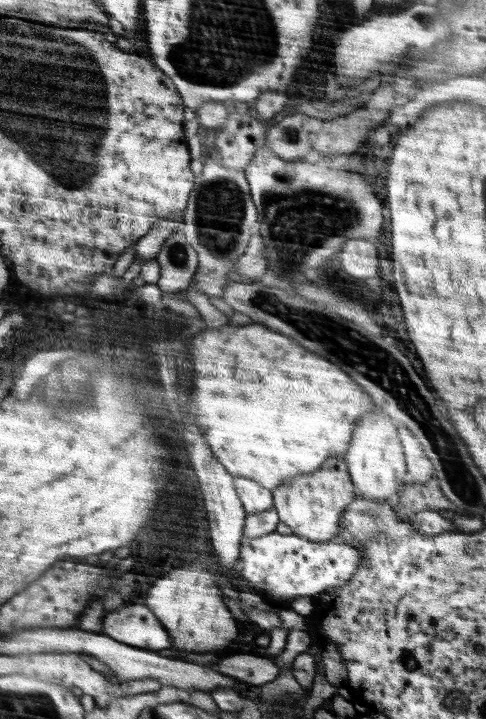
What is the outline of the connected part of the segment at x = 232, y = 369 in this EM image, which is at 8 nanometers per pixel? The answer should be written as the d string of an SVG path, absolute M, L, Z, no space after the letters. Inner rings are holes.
M252 324L252 326L240 326L240 328L214 328L214 330L204 330L202 334L198 334L192 340L192 384L194 384L194 394L192 400L196 400L196 408L192 404L192 412L196 412L200 430L204 432L204 438L208 440L208 444L212 446L214 456L218 461L224 465L226 471L233 476L239 475L250 480L255 480L258 484L263 485L264 488L274 490L284 484L286 480L300 476L300 474L310 474L316 472L324 460L336 456L340 460L344 460L348 444L352 440L352 432L356 428L356 422L364 416L374 412L374 415L381 414L380 408L374 406L372 398L362 390L360 384L356 384L344 370L340 370L338 366L334 366L332 362L328 362L326 358L308 352L306 348L302 348L298 342L290 340L288 336L274 332L266 326L260 324Z

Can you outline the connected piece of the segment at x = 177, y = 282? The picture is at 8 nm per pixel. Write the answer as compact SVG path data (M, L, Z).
M184 229L168 238L158 255L158 261L164 267L158 284L162 291L176 293L191 287L198 260L197 252L192 248Z

